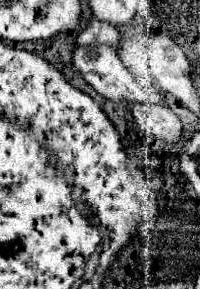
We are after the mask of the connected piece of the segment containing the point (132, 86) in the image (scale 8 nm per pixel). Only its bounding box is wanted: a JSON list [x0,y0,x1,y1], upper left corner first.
[73,44,165,104]

